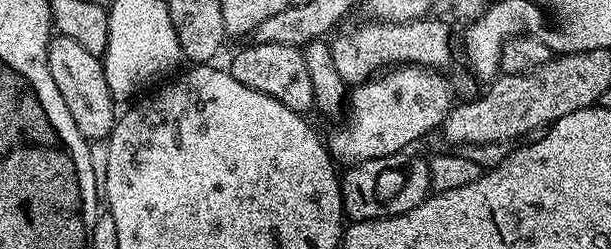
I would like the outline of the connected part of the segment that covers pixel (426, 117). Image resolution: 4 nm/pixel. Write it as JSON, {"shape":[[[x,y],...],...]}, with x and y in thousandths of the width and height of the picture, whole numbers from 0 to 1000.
{"shape":[[[655,261],[628,281],[602,317],[599,333],[586,337],[573,369],[574,498],[543,534],[542,558],[538,554],[538,602],[543,627],[561,663],[664,610],[671,594],[666,590],[671,574],[682,570],[691,542],[702,538],[710,510],[712,522],[723,514],[746,398],[748,386],[738,369],[736,325],[717,281],[671,261]]]}

